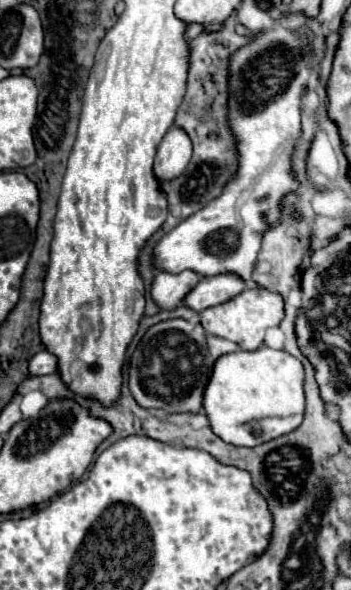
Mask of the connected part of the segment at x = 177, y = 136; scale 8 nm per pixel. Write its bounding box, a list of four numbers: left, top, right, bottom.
[153,127,191,183]

